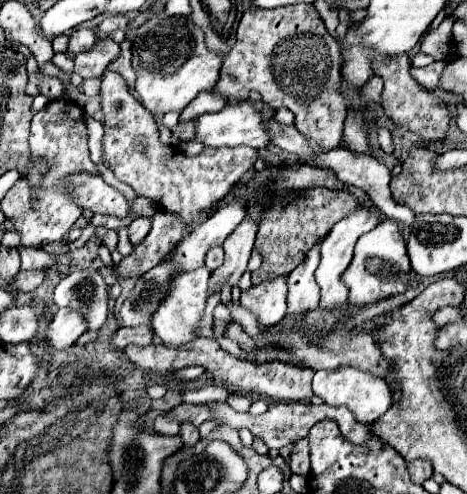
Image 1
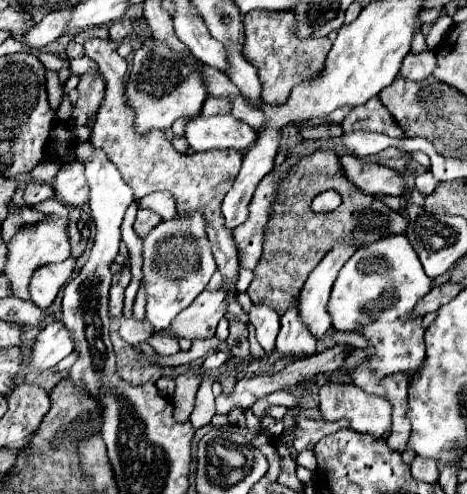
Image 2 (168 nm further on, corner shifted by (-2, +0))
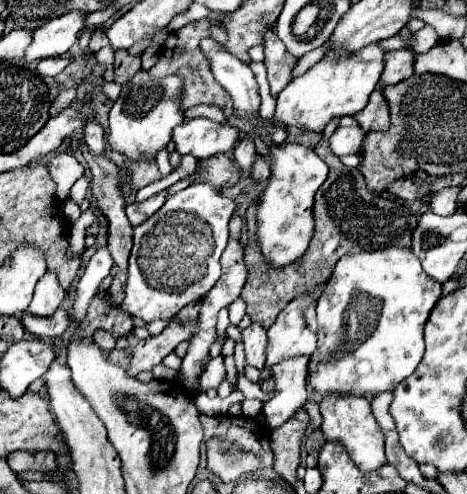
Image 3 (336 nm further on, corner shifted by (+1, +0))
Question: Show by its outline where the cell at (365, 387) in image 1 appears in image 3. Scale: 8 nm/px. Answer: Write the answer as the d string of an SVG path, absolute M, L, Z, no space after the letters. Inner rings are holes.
M328 393L320 401L320 415L322 415L322 433L326 441L340 441L348 449L350 457L362 471L378 469L382 463L386 463L384 457L384 433L380 425L376 423L370 401L362 395L340 395L340 393Z

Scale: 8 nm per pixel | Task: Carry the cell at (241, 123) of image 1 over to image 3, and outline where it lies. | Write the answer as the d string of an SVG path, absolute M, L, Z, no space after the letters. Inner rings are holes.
M190 119L174 129L172 141L184 155L190 153L196 159L206 159L216 153L228 153L240 139L240 131L230 125L214 123L210 119Z

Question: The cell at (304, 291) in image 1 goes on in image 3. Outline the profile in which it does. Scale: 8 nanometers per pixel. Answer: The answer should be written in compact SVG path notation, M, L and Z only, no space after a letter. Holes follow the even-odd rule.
M306 355L282 359L272 367L276 379L276 397L264 403L264 417L270 429L276 429L286 419L290 419L298 409L302 409L306 395L306 375L308 375Z

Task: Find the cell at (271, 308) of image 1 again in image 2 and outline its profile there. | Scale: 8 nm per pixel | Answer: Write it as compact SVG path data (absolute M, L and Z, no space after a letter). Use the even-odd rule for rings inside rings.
M253 305L249 321L255 327L255 337L259 345L265 349L265 353L271 353L275 349L275 337L279 333L279 315L271 307Z

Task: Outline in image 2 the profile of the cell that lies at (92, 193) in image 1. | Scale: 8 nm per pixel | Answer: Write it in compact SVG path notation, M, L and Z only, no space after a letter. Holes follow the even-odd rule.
M79 161L65 163L55 177L55 193L59 199L73 207L85 207L89 201L89 185L85 179L85 167Z

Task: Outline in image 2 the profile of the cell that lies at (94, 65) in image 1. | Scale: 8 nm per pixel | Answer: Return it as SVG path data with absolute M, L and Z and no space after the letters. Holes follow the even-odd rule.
M83 75L77 89L79 89L79 101L73 105L71 123L75 127L81 127L81 125L87 125L91 115L99 111L99 105L105 99L105 79Z

